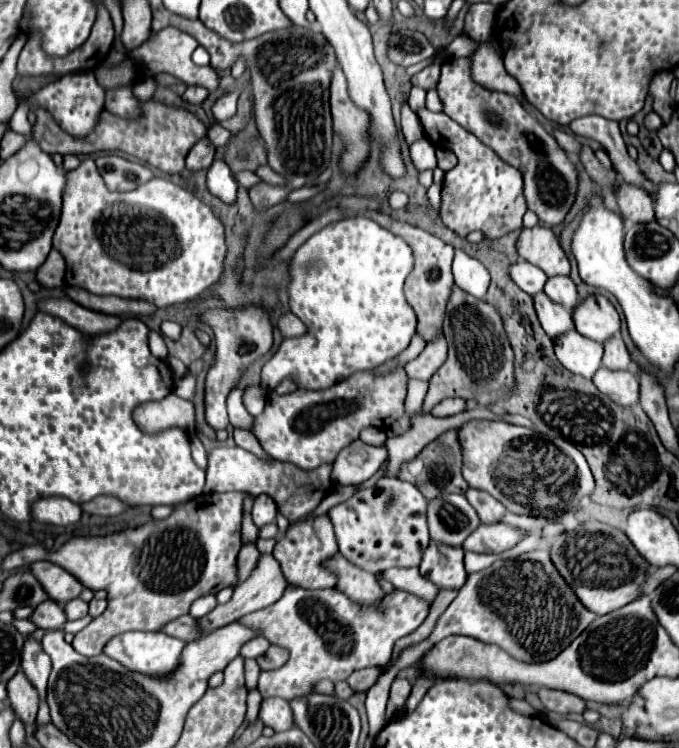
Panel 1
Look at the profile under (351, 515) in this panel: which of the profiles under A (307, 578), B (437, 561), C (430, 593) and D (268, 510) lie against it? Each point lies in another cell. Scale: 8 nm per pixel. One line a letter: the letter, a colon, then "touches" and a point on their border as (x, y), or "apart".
A: touches (334, 533)
B: touches (423, 553)
C: touches (399, 567)
D: apart

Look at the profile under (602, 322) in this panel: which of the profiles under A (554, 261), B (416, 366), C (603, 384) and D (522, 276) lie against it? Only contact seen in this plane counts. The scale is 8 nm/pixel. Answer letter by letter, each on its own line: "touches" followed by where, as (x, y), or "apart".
A: apart
B: apart
C: apart
D: apart

